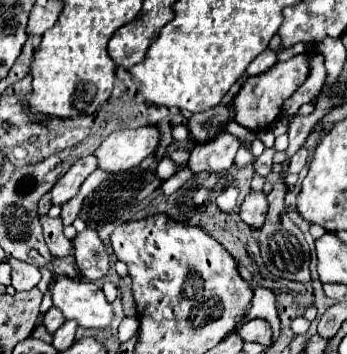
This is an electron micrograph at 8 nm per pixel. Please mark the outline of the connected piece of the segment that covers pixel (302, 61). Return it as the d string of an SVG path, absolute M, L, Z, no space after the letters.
M296 55L284 63L276 63L272 69L268 69L262 75L248 77L240 93L234 99L234 121L250 129L252 133L268 129L268 125L272 125L282 115L284 101L306 81L306 77L308 77L308 57L306 55Z

